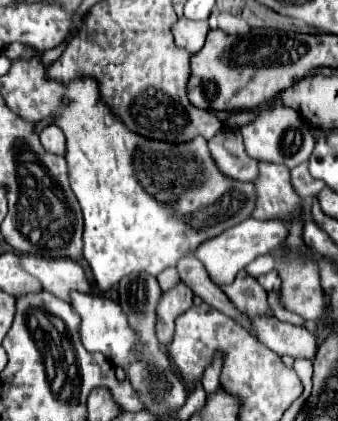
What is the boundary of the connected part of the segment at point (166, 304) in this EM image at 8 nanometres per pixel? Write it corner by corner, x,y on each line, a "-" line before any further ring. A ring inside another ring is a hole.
183,282
161,294
161,302
157,304
157,340
161,342
161,346
167,346
171,342
175,318
187,312
191,306
193,292

